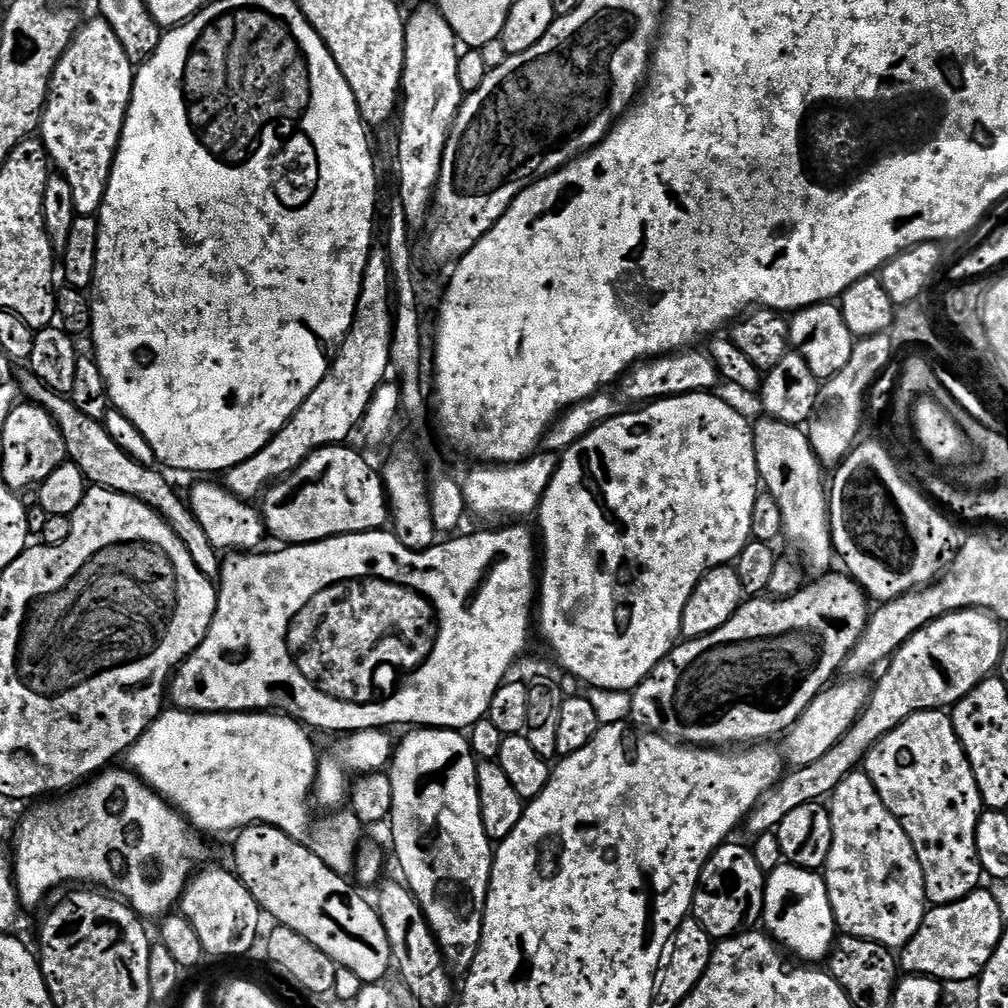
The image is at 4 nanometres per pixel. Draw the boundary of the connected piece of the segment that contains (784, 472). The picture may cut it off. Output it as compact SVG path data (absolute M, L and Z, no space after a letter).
M763 418L764 420L755 421L754 435L756 437L756 465L760 471L760 479L763 487L766 489L767 495L773 496L778 502L778 506L782 510L782 518L784 519L784 531L785 537L789 536L794 543L802 546L804 550L804 556L808 559L808 564L812 568L824 568L820 570L828 570L833 567L832 560L834 561L834 549L832 547L832 525L828 519L828 498L830 495L829 489L826 487L826 476L824 480L825 469L822 467L821 460L816 456L814 449L812 449L811 442L809 440L809 433L805 431L803 427L794 424L784 424L780 420L771 418Z

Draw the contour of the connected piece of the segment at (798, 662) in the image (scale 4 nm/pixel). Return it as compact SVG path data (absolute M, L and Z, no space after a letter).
M836 570L821 576L824 577L817 584L805 583L792 596L745 599L730 618L730 622L726 622L726 626L705 636L699 636L696 640L685 639L683 642L677 643L676 647L668 653L668 657L662 662L658 662L656 669L631 693L631 719L633 721L636 719L635 723L641 729L669 737L677 742L683 742L688 746L751 746L757 742L771 741L771 736L776 736L779 732L780 735L787 733L793 722L810 706L810 702L814 702L814 698L819 692L823 692L825 688L829 687L830 681L833 679L831 676L843 669L844 659L850 654L852 647L860 641L860 635L864 633L864 628L868 625L870 600L864 589L851 576L847 574L839 576Z

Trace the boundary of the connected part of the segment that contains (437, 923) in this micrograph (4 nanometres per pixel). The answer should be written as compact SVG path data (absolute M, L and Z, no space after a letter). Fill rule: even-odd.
M417 727L415 730L405 732L408 733L405 734L404 741L401 744L399 741L395 747L390 765L392 789L394 790L390 825L392 824L392 844L396 847L396 860L400 863L401 870L404 871L405 877L403 876L403 879L406 881L406 887L414 893L417 902L422 906L428 919L428 925L432 927L436 941L440 944L441 950L444 951L444 959L449 969L456 974L467 974L474 962L474 954L478 954L478 946L482 938L482 918L484 917L484 907L492 877L492 858L494 855L494 842L486 834L486 826L482 826L482 806L478 794L478 770L476 769L478 761L476 755L472 753L472 747L468 745L467 735L463 731L451 728Z

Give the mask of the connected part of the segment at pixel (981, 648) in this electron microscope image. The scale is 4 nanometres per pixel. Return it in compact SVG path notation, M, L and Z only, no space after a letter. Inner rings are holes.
M964 609L933 620L914 633L879 673L880 681L875 681L872 697L856 719L855 726L830 750L826 750L818 762L792 768L775 788L760 799L756 809L748 816L746 828L752 834L775 832L782 818L798 810L798 806L827 801L832 791L863 765L869 750L903 720L919 712L951 709L953 704L966 698L974 686L989 679L999 669L1000 659L1006 651L1002 628L1001 621L991 613Z

